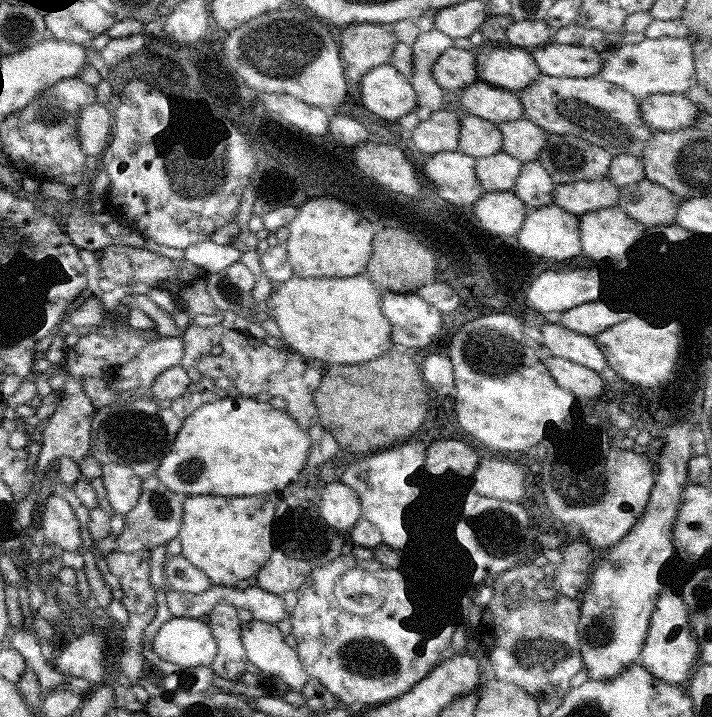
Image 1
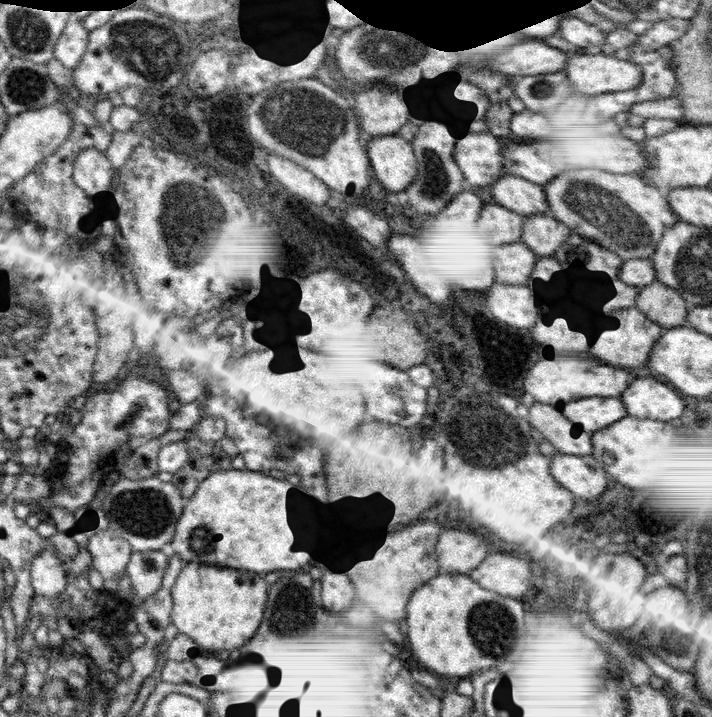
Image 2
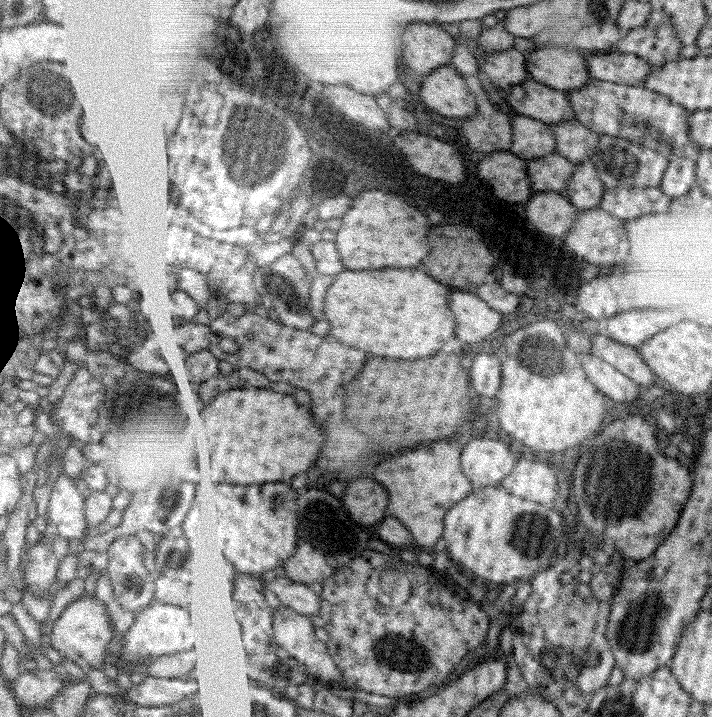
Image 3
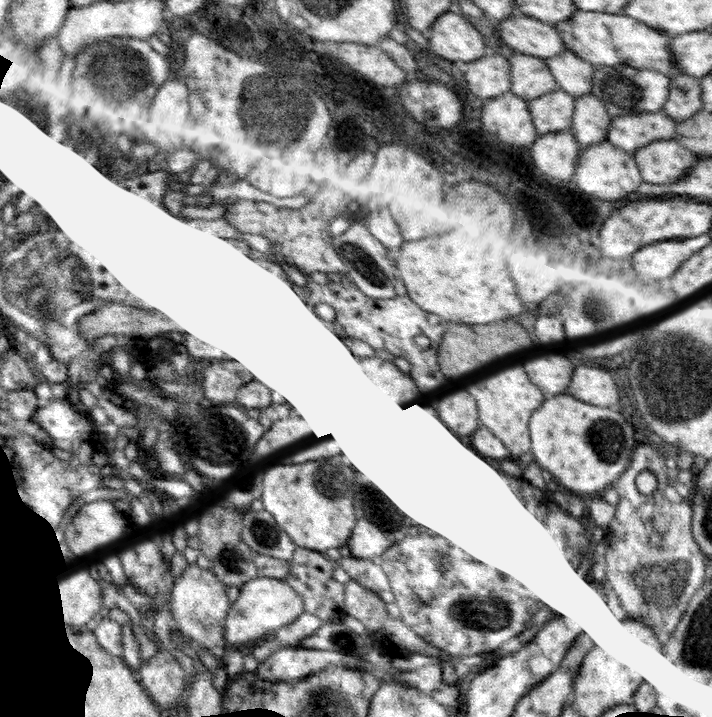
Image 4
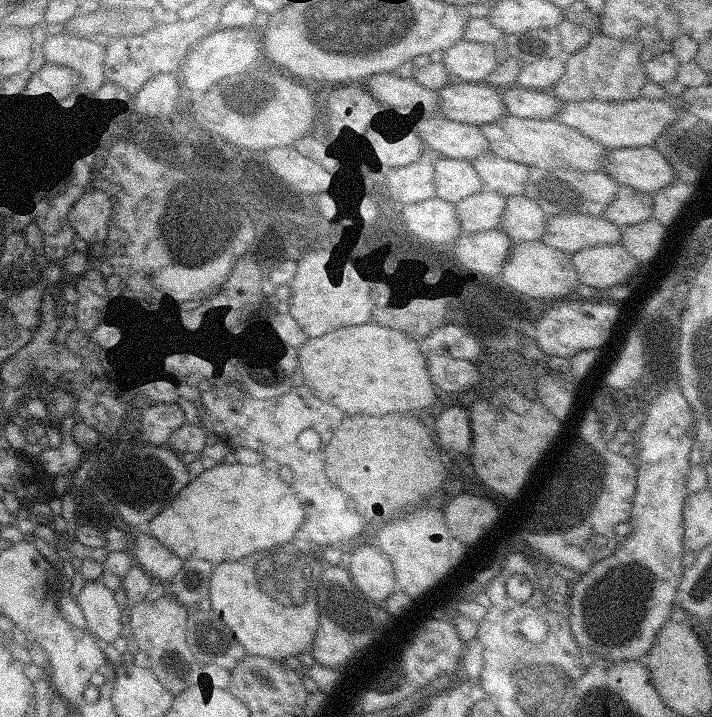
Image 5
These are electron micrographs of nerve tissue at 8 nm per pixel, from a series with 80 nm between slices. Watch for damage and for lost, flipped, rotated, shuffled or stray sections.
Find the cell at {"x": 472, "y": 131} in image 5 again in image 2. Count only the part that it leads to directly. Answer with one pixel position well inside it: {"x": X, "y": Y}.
{"x": 526, "y": 198}

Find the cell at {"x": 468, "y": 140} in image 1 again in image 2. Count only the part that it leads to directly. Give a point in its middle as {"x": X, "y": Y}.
{"x": 497, "y": 226}

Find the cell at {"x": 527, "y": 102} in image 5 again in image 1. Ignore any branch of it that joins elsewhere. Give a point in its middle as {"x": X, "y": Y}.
{"x": 556, "y": 60}

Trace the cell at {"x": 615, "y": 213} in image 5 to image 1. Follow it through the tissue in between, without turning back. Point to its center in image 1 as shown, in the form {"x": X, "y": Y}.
{"x": 627, "y": 170}

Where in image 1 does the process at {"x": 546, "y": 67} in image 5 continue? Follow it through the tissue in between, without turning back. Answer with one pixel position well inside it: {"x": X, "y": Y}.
{"x": 522, "y": 33}

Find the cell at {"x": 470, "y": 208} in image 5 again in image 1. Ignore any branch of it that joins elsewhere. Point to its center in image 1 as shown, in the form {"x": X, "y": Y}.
{"x": 498, "y": 173}

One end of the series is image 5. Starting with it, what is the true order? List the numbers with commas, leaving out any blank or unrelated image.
5, 4, 3, 1, 2

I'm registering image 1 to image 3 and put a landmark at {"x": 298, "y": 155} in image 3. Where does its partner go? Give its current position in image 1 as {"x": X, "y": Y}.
{"x": 243, "y": 167}

